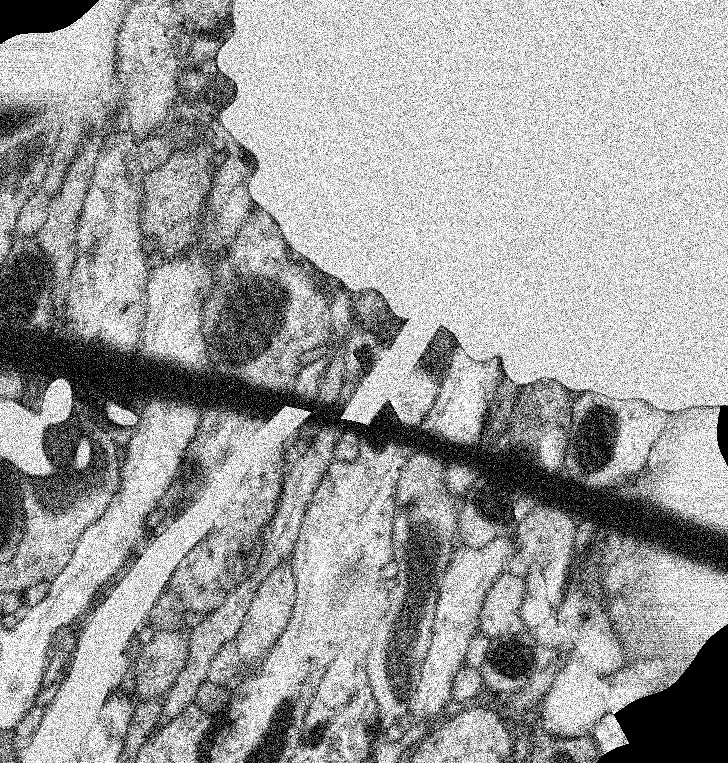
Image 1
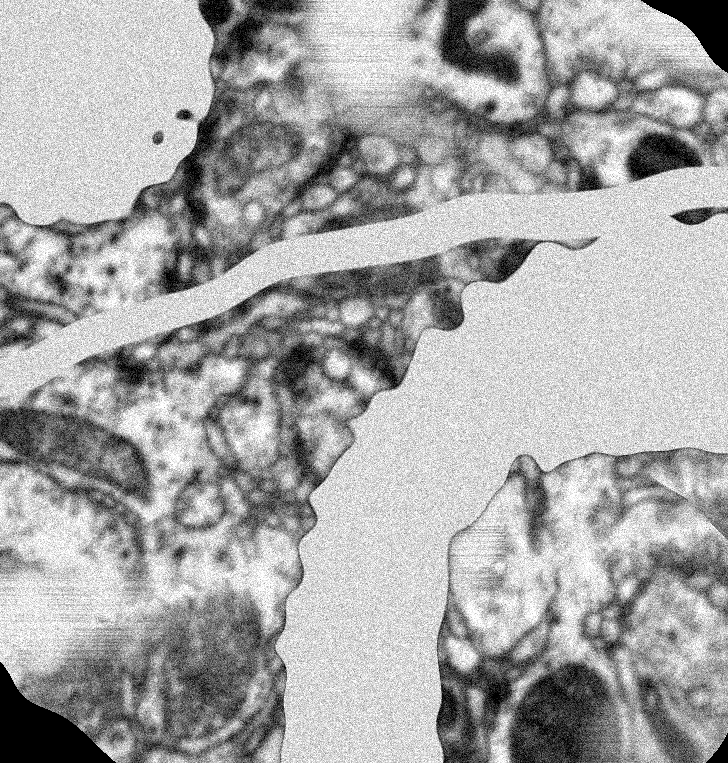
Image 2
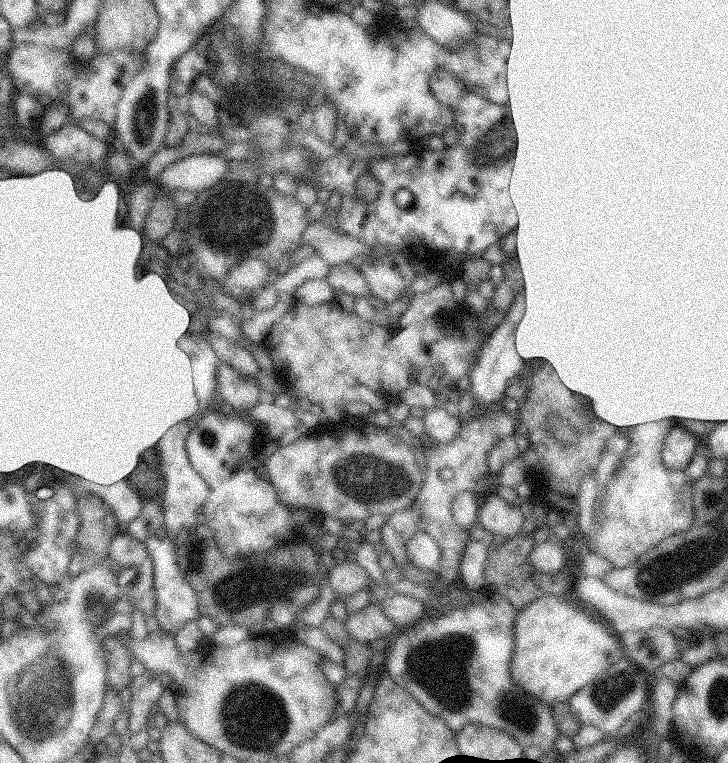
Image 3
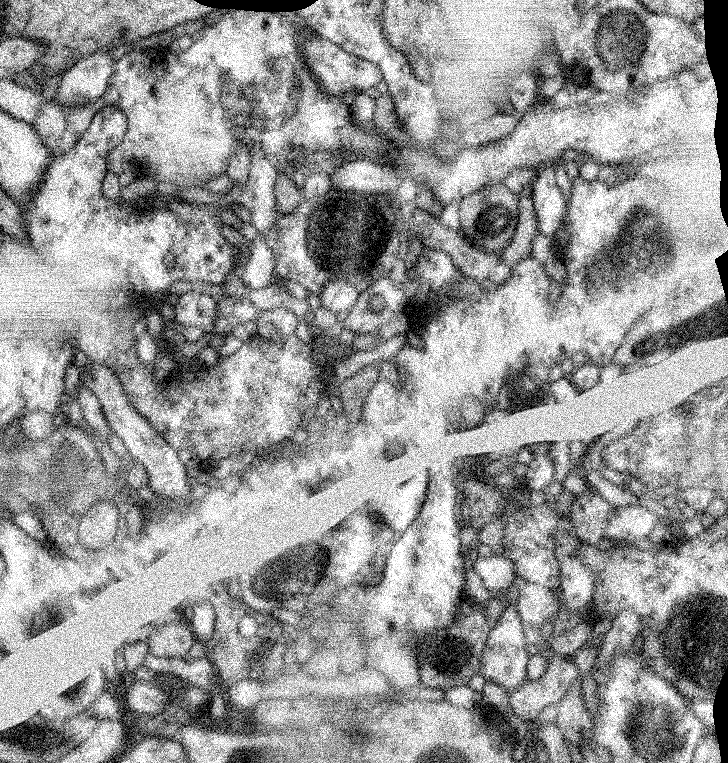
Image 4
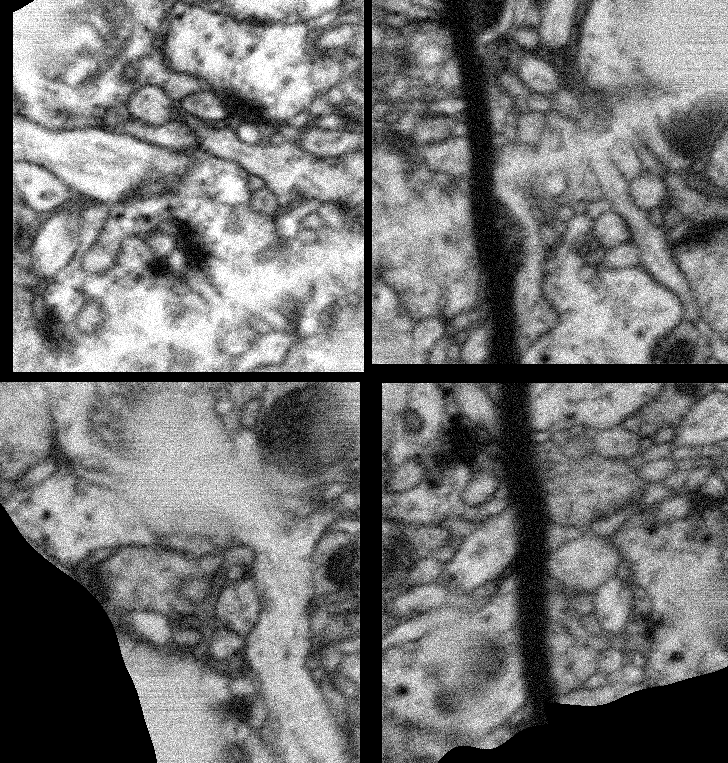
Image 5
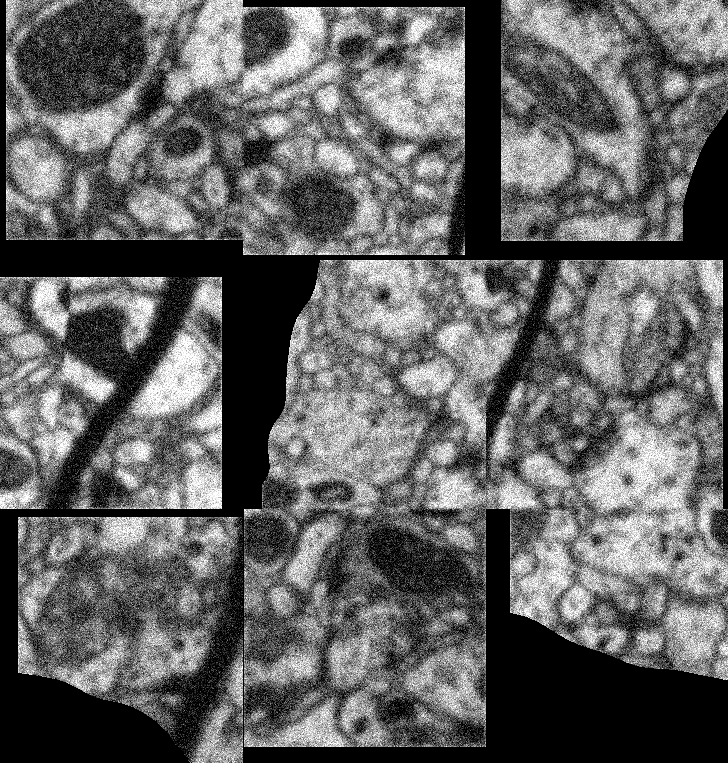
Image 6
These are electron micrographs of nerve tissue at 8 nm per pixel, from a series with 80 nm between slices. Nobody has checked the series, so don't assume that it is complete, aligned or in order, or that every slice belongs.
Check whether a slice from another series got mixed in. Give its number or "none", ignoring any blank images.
1

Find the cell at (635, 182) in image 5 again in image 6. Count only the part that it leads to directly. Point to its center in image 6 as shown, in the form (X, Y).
(2, 317)

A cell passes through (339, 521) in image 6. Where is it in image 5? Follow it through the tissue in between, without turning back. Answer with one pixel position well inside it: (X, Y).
(716, 415)

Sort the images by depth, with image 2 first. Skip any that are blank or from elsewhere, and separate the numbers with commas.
2, 6, 3, 4, 5

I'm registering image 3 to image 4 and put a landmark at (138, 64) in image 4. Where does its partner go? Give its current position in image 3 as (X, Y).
(403, 28)

